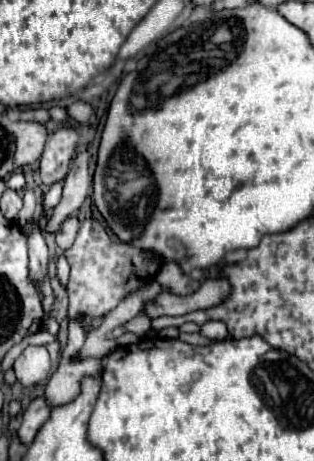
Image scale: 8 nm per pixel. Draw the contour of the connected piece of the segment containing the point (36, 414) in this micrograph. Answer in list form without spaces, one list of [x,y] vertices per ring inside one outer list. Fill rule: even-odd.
[[[45,396],[33,398],[31,404],[27,406],[27,410],[23,412],[23,422],[17,430],[17,436],[21,438],[23,444],[31,444],[33,438],[37,436],[37,432],[41,430],[41,426],[49,420],[51,416],[51,406],[47,404]]]

